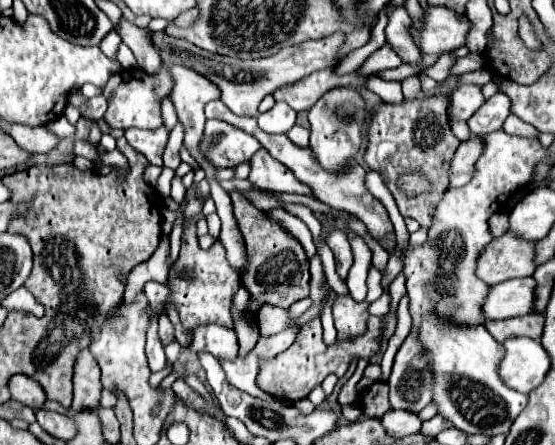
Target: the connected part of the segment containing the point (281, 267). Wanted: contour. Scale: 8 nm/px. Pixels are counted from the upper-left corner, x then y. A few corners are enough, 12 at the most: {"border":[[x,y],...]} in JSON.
{"border":[[230,193],[258,305],[308,297],[308,257],[280,225]]}

